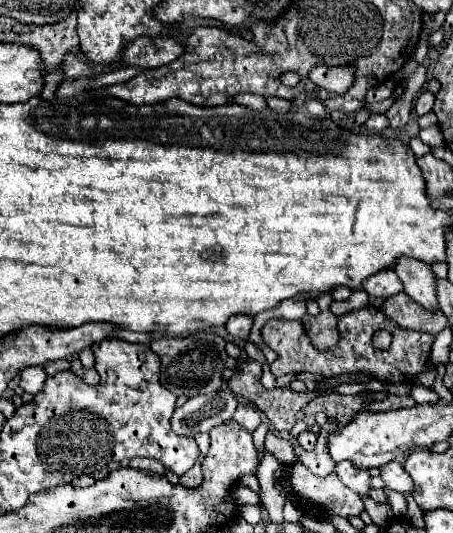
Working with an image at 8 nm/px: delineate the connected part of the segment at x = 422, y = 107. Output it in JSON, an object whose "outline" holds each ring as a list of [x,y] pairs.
{"outline":[[[428,91],[420,93],[420,97],[418,97],[416,103],[414,103],[414,113],[416,113],[418,117],[422,117],[422,115],[426,115],[428,111],[432,111],[434,99],[436,99],[436,97],[434,97],[432,93],[428,93]]]}

